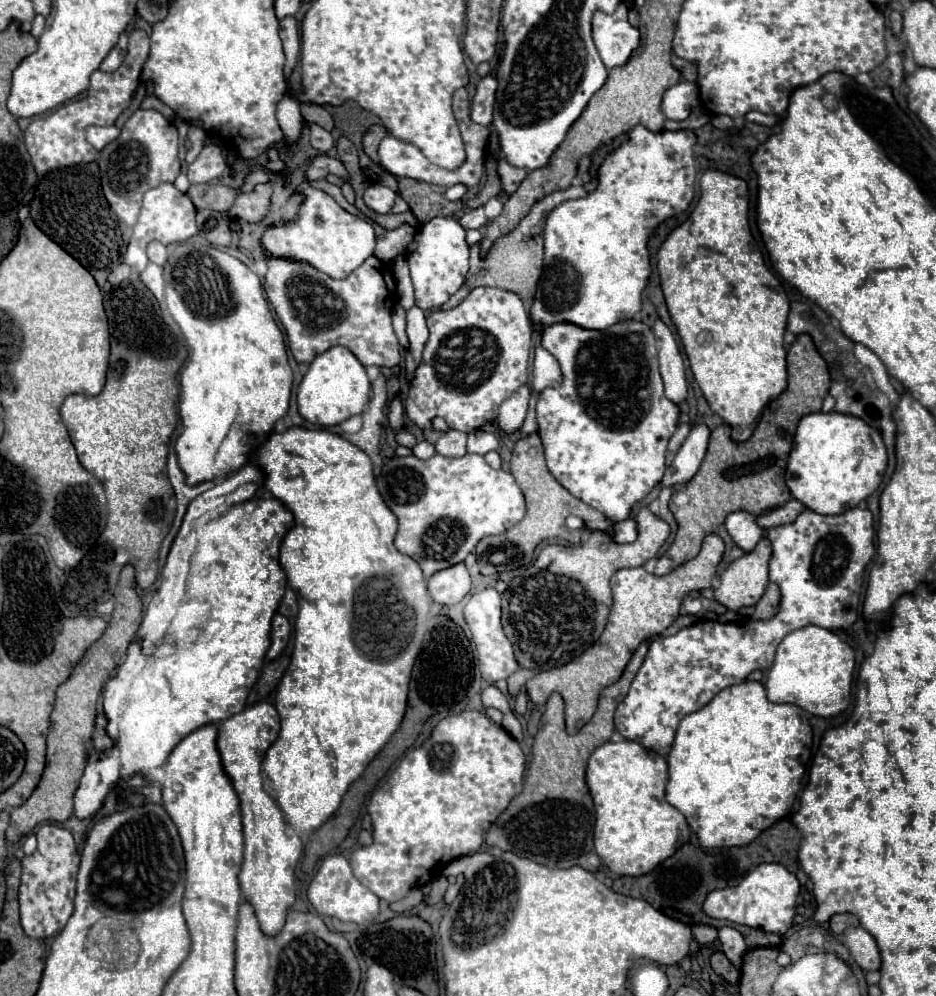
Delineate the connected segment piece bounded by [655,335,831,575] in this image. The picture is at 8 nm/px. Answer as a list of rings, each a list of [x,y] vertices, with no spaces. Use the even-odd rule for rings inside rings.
[[[797,335],[795,343],[789,347],[787,351],[787,371],[789,371],[789,385],[787,385],[787,391],[781,393],[767,409],[767,417],[763,413],[757,429],[753,431],[751,439],[747,443],[735,443],[731,441],[731,429],[729,425],[719,425],[717,429],[713,429],[711,437],[713,441],[709,443],[709,451],[703,459],[703,465],[699,467],[699,471],[695,473],[695,477],[691,481],[687,481],[685,485],[681,485],[679,489],[683,493],[687,493],[687,503],[685,505],[675,505],[671,501],[669,509],[673,511],[677,523],[679,523],[679,531],[671,543],[671,547],[657,559],[657,567],[655,567],[655,575],[667,575],[669,571],[673,571],[675,567],[679,567],[681,563],[693,559],[699,549],[701,549],[701,543],[705,539],[705,535],[713,533],[715,527],[719,527],[725,517],[733,511],[749,511],[753,515],[761,515],[769,509],[775,509],[783,503],[787,503],[791,499],[791,493],[785,485],[785,467],[787,467],[787,457],[789,457],[789,451],[791,451],[791,445],[793,445],[793,435],[795,435],[795,429],[797,429],[797,423],[803,415],[807,413],[815,413],[815,411],[821,411],[821,405],[823,405],[823,397],[827,395],[829,387],[831,387],[831,377],[829,377],[829,369],[827,369],[827,363],[825,359],[819,355],[819,351],[815,349],[813,345],[813,339],[809,335]],[[743,451],[753,451],[753,457],[745,455]]]

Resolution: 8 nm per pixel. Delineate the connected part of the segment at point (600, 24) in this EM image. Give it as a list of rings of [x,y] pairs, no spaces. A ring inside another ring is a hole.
[[[621,3],[613,15],[595,13],[593,39],[601,61],[607,65],[607,69],[613,69],[629,61],[631,53],[639,47],[641,33],[629,23],[629,11],[625,3]]]

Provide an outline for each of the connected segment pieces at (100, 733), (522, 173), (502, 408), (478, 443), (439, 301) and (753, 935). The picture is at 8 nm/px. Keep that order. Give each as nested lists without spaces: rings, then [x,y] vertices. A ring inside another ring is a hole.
[[[99,713],[99,717],[97,717],[97,729],[93,733],[93,747],[95,749],[109,749],[113,745],[111,737],[107,737],[107,733],[105,733],[105,725],[107,725],[107,719],[105,719],[103,713]]]
[[[501,159],[499,161],[499,177],[503,181],[503,191],[507,195],[511,195],[511,193],[517,191],[517,187],[521,185],[521,181],[527,177],[527,171],[519,169],[519,167],[513,167],[505,159]]]
[[[523,385],[519,387],[509,399],[505,399],[499,405],[499,415],[497,415],[497,425],[505,433],[513,433],[521,427],[525,413],[527,413],[527,403],[529,403],[529,387]]]
[[[471,431],[469,433],[469,441],[467,441],[467,453],[477,453],[477,455],[485,455],[489,451],[495,451],[499,445],[499,439],[493,433],[485,433],[485,431]]]
[[[435,217],[429,223],[421,225],[417,233],[419,235],[413,247],[407,253],[415,287],[415,301],[417,307],[421,307],[423,311],[439,309],[463,285],[465,275],[469,271],[469,245],[465,241],[467,231],[453,217]]]
[[[739,927],[739,931],[745,931],[745,941],[751,949],[753,947],[777,947],[783,943],[783,939],[775,933],[765,933],[765,931],[745,929],[745,927]]]

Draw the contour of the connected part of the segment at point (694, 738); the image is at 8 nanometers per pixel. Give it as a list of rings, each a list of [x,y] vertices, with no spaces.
[[[743,681],[719,691],[705,707],[681,719],[667,757],[667,801],[679,809],[705,848],[751,843],[761,831],[789,815],[811,761],[811,725],[797,705],[771,703],[759,681]]]

